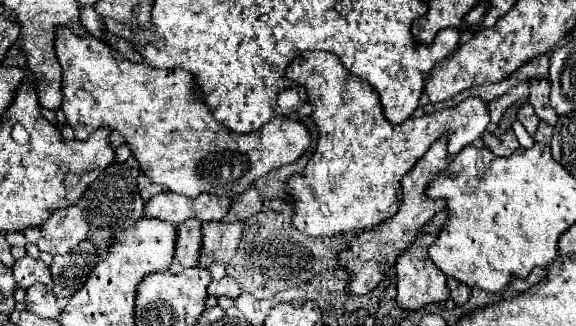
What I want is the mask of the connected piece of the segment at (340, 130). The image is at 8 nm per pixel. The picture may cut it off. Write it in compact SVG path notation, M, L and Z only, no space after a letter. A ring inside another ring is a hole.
M300 52L288 64L286 78L306 88L308 102L314 106L312 120L320 130L318 148L314 156L308 160L302 176L298 176L298 180L290 180L290 184L286 186L288 188L286 200L292 200L296 208L292 222L300 232L308 236L332 236L332 234L344 234L356 230L370 230L380 222L388 220L398 210L402 198L400 192L402 176L410 172L410 168L418 162L420 156L424 156L424 152L430 148L434 140L438 140L442 134L448 134L450 138L448 154L456 156L464 146L478 140L490 124L488 104L482 98L472 98L472 96L454 108L446 108L434 114L424 114L422 118L408 118L406 124L392 124L386 120L384 108L380 104L380 96L370 88L370 84L354 78L352 72L346 72L338 56L330 52Z

